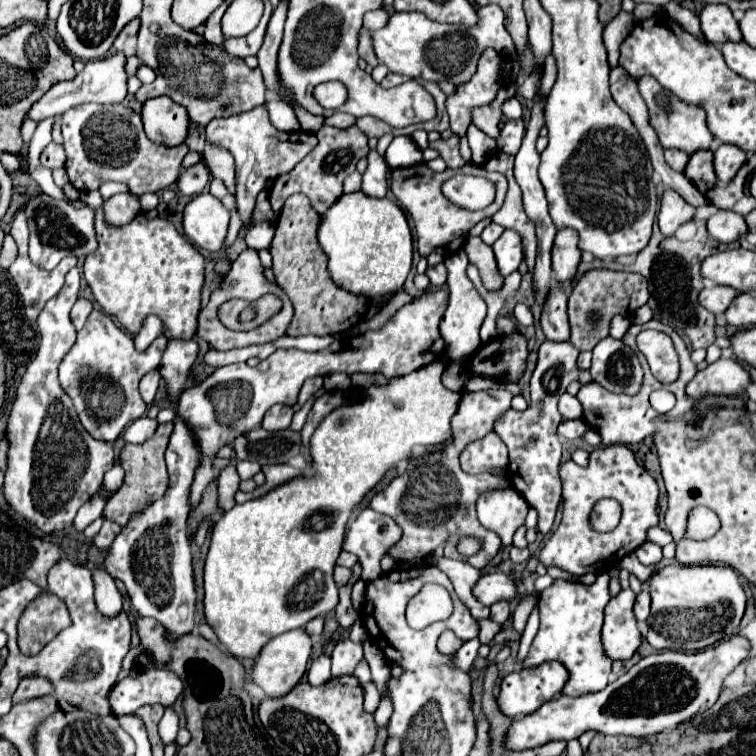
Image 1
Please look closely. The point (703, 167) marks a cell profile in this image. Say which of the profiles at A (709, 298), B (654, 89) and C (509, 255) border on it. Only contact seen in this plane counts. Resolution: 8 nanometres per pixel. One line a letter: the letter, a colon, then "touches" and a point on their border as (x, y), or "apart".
A: apart
B: touches (699, 150)
C: apart

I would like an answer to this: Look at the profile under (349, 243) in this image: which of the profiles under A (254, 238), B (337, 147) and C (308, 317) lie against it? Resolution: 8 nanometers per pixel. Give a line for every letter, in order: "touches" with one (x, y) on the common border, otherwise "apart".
A: apart
B: touches (332, 204)
C: touches (328, 270)

